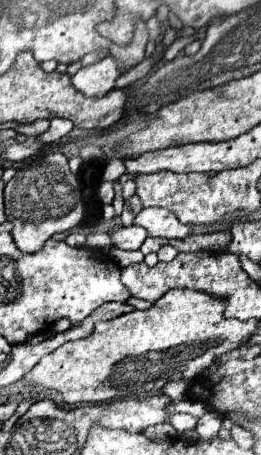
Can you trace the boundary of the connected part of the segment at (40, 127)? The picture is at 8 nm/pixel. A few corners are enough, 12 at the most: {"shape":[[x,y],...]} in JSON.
{"shape":[[37,120],[32,124],[19,124],[16,131],[37,137],[45,133],[50,121]]}

